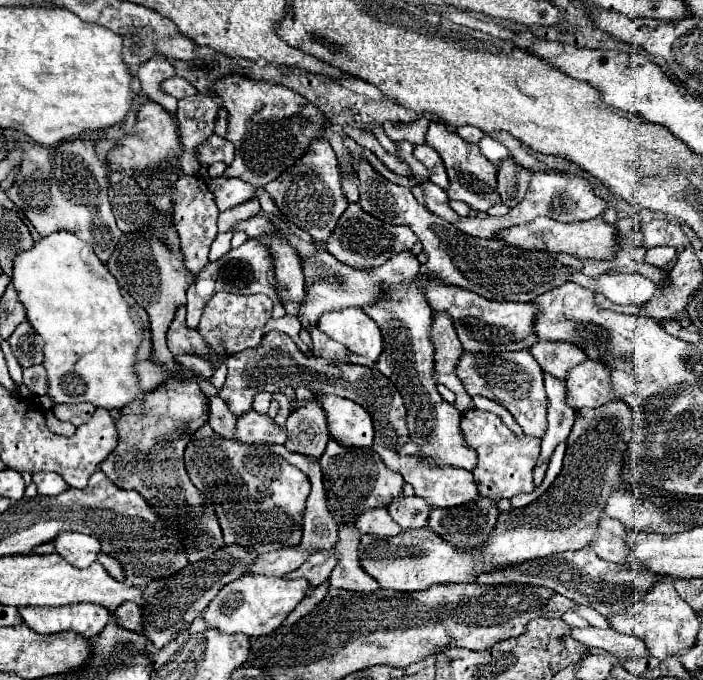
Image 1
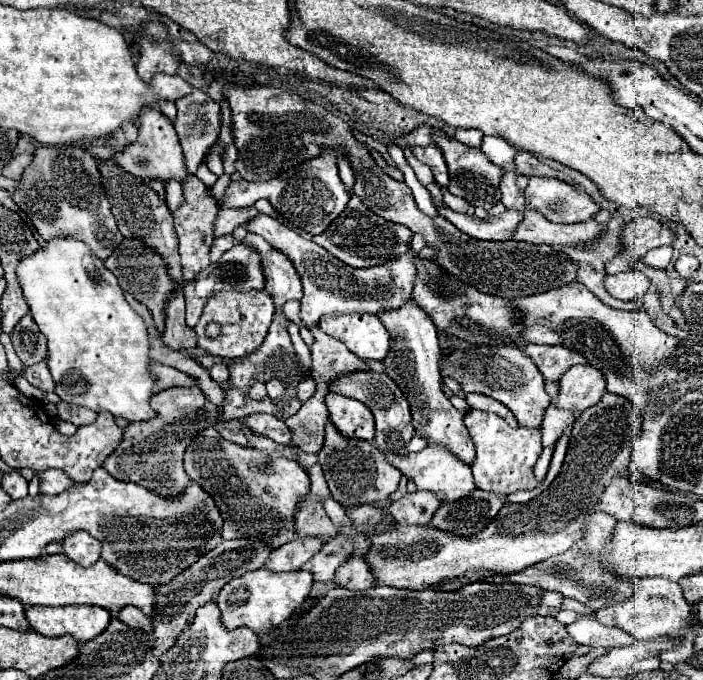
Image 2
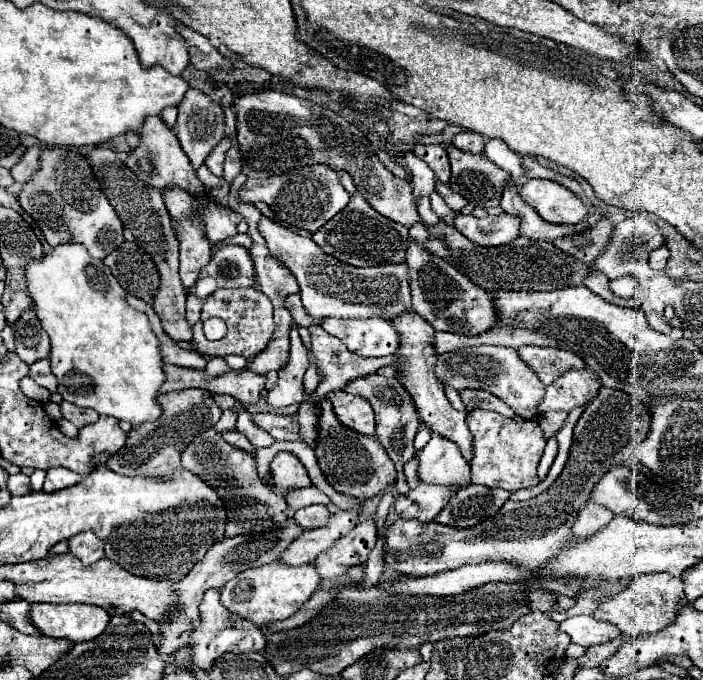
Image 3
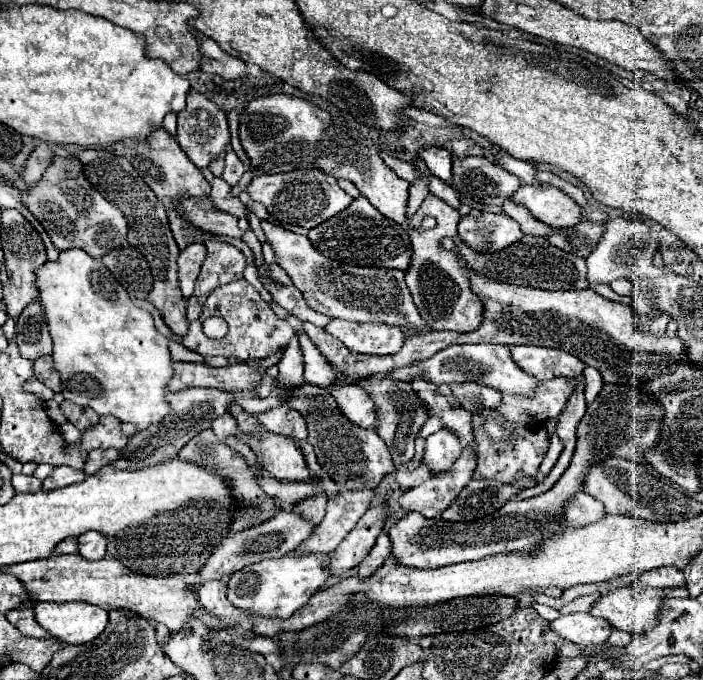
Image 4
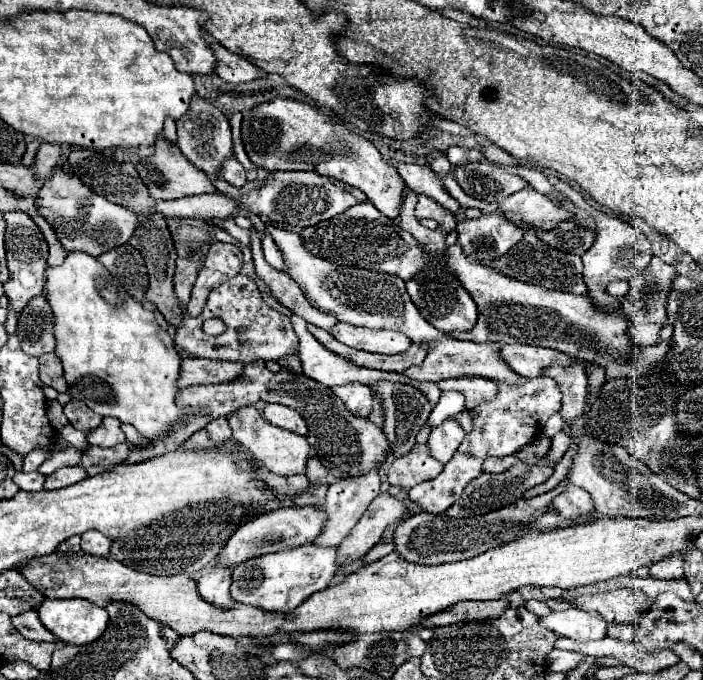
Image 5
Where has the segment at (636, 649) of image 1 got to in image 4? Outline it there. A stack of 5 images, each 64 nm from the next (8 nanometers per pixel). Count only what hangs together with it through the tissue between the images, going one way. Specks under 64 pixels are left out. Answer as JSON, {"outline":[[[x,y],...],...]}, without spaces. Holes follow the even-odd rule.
{"outline":[[[590,614],[560,616],[550,626],[562,638],[566,638],[574,644],[580,644],[580,646],[604,644],[612,632],[612,626],[608,622],[604,622],[602,618],[594,618]]]}

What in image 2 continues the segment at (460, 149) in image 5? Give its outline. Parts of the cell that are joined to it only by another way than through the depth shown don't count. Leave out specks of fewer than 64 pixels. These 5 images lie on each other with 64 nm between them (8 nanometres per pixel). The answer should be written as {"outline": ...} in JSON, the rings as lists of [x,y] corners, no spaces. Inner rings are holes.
{"outline":[[[458,128],[458,130],[456,130],[456,134],[454,134],[454,138],[456,138],[456,140],[464,142],[466,146],[474,146],[474,148],[478,148],[478,146],[480,146],[482,136],[484,136],[484,134],[482,134],[480,130],[476,130],[476,128]]]}

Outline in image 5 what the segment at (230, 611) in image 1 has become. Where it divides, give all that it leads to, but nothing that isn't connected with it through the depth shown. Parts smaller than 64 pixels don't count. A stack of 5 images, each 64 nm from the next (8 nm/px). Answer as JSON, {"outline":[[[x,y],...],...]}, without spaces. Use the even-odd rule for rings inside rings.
{"outline":[[[314,544],[296,546],[292,550],[282,550],[280,554],[268,554],[236,566],[232,572],[230,596],[234,602],[250,604],[264,612],[288,614],[314,592],[324,590],[330,584],[336,568],[336,548],[320,548]]]}

